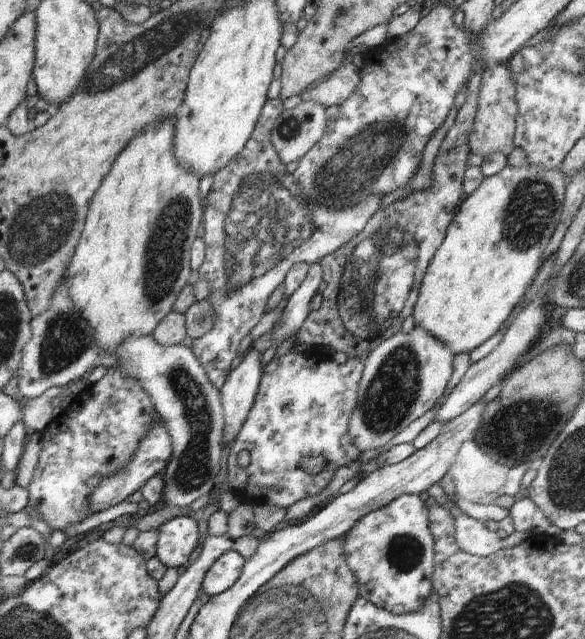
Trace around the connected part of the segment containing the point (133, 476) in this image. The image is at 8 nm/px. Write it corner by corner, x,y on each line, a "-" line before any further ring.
160,420
159,423
154,423
151,426
151,430
145,434
145,438
141,440
137,452
133,454
131,462
127,466
123,466
117,474
111,474
107,476
105,480
101,480
97,484
97,488
87,496
89,498
89,506
91,506
91,514
95,512
101,512
111,506
115,506
120,502
125,501
128,496
141,490
142,485
153,478
153,476
159,475
167,468
167,462
173,454
173,442
171,442
171,436
167,432
167,426
165,422

